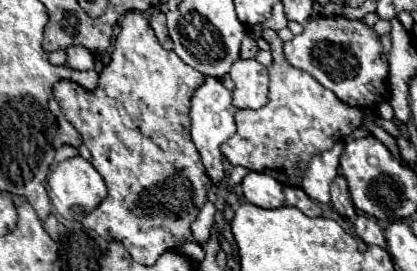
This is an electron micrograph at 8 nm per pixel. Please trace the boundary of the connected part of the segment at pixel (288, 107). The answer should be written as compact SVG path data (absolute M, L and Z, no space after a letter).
M266 29L262 33L262 37L268 41L272 57L274 57L272 65L268 67L268 71L270 71L270 93L268 93L270 103L262 109L256 109L256 111L240 109L236 113L238 131L226 143L222 143L220 149L232 165L244 165L244 167L250 167L252 171L266 173L266 175L274 177L276 181L280 181L282 185L300 185L302 175L308 169L312 157L322 151L328 151L336 141L346 139L354 129L358 129L362 123L362 111L342 103L330 89L322 87L312 75L286 63L286 57L282 51L282 41L276 35L276 31Z

